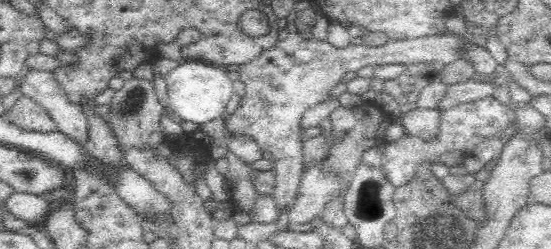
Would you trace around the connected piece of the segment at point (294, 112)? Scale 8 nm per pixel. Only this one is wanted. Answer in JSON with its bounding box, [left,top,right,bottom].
[225,27,465,211]

